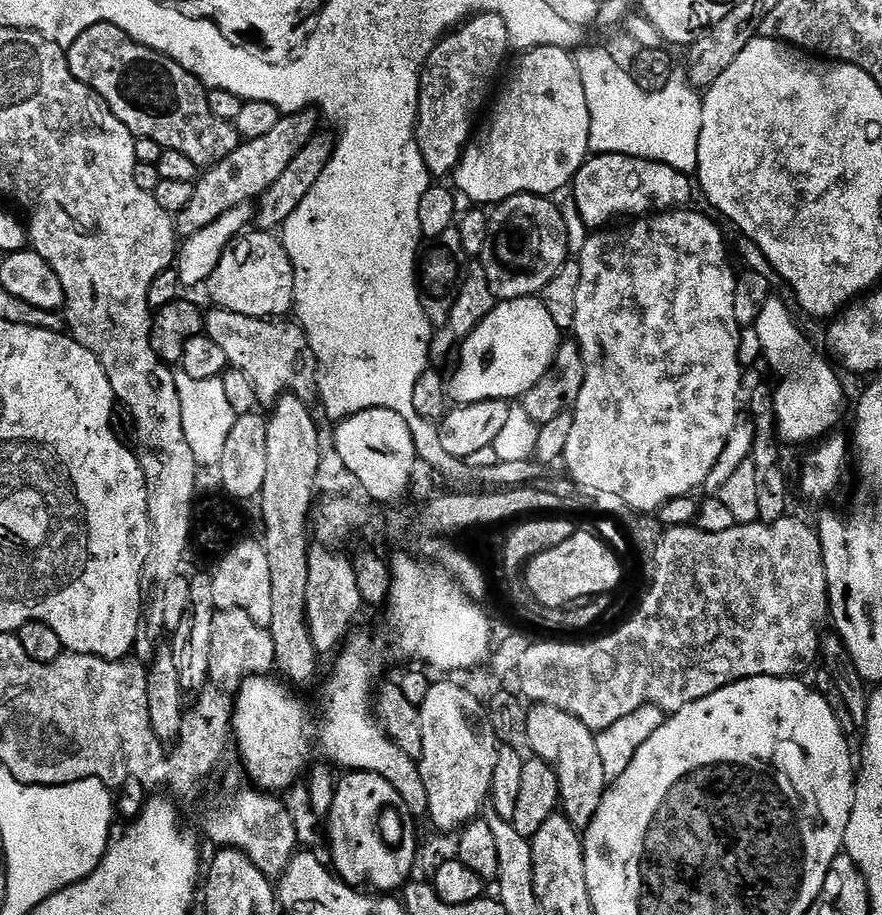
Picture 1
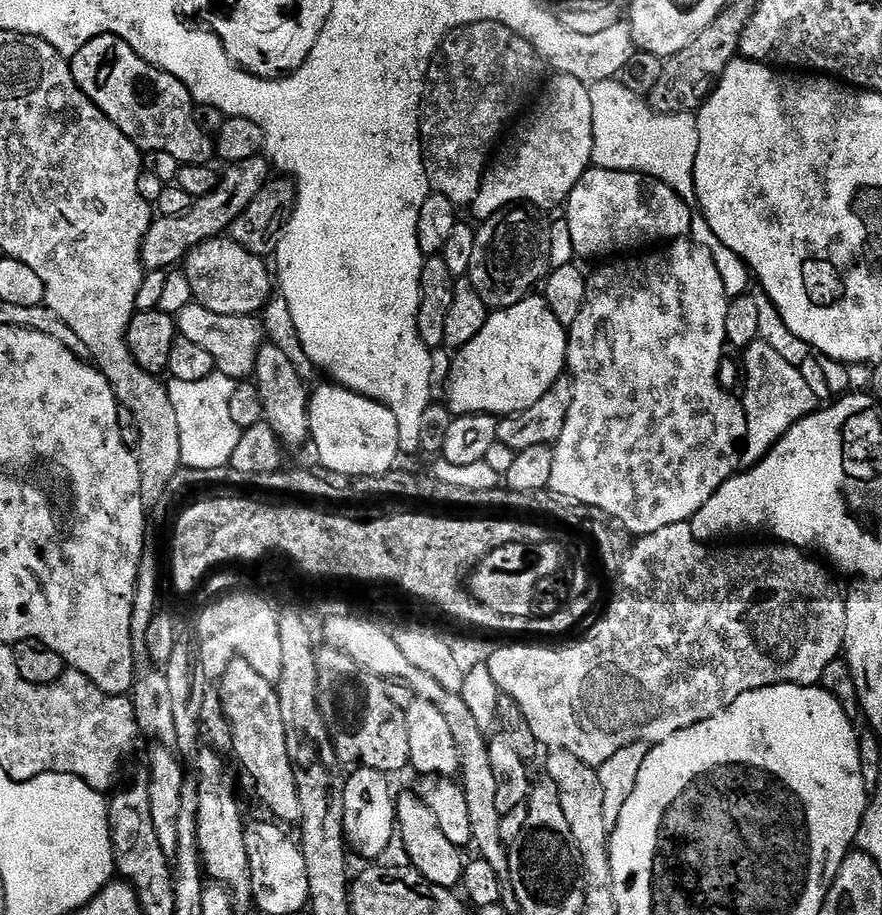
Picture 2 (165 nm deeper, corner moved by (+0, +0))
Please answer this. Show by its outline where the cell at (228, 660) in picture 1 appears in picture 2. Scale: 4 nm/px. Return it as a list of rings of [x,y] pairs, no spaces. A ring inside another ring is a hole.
[[[237,658],[230,662],[220,677],[218,687],[220,704],[232,731],[232,748],[256,787],[257,798],[277,816],[273,816],[277,821],[285,825],[299,825],[302,806],[298,802],[298,786],[294,782],[294,770],[286,750],[286,726],[282,726],[282,706],[278,706],[276,684],[262,678],[250,662]]]

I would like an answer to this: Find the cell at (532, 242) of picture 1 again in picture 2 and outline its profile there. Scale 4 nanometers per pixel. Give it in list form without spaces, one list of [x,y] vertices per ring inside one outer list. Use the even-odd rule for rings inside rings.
[[[528,206],[503,208],[476,228],[474,258],[467,279],[478,290],[489,310],[509,308],[522,302],[550,271],[550,224]]]

